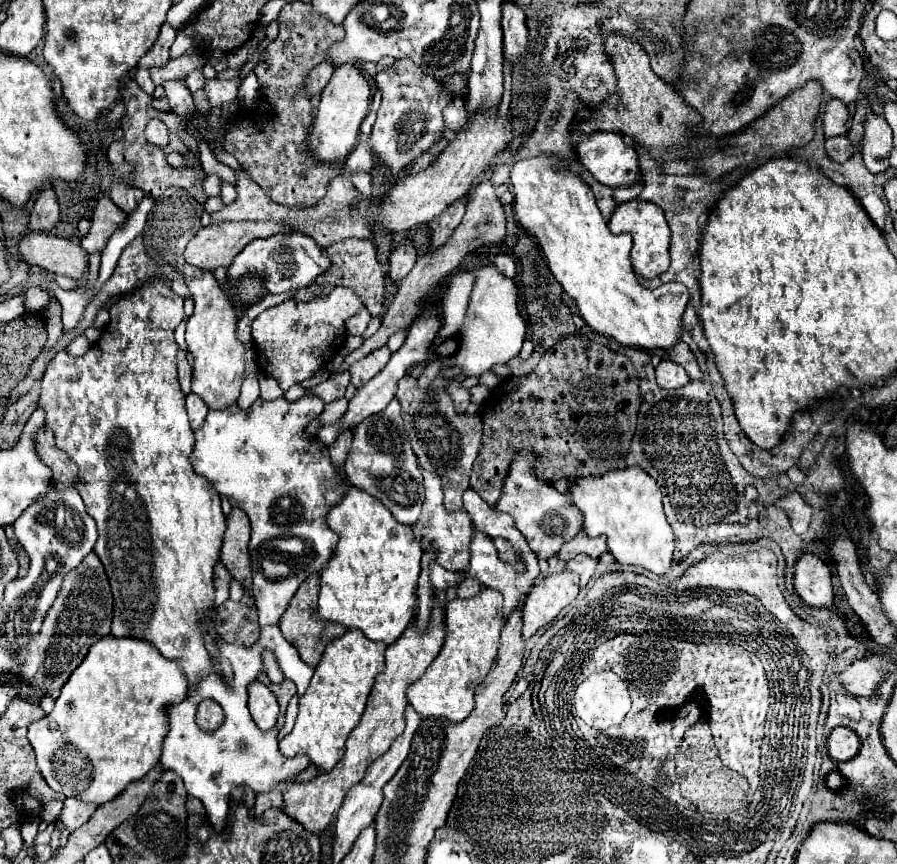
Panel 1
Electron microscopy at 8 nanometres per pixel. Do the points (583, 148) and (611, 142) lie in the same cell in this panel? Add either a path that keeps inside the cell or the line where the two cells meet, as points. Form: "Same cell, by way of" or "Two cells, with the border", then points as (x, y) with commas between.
Same cell, by way of (598, 141)

